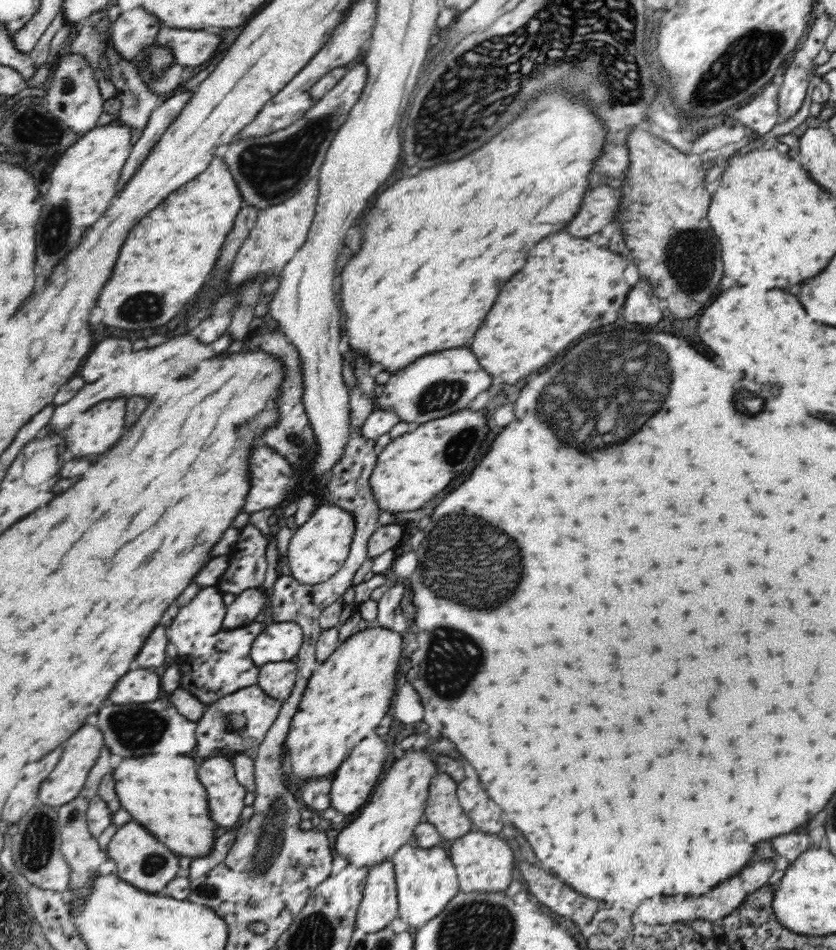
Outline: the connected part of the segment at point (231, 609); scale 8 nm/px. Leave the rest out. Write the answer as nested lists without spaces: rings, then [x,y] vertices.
[[[260,586],[246,589],[236,595],[232,604],[226,608],[222,629],[235,629],[256,620],[257,614],[262,612],[264,604],[268,602],[269,594],[270,590],[266,593],[264,588]]]

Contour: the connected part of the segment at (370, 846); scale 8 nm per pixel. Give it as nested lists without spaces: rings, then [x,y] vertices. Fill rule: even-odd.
[[[426,747],[405,752],[376,785],[370,800],[358,810],[358,816],[340,831],[336,852],[347,860],[348,865],[370,868],[383,860],[392,859],[396,851],[409,845],[413,830],[424,820],[430,781],[439,774],[430,756],[433,754],[428,753]]]

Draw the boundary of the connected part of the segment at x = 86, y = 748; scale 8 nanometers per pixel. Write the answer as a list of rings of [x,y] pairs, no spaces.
[[[86,724],[74,736],[70,736],[66,740],[66,746],[64,746],[64,752],[60,756],[60,762],[56,764],[56,768],[48,776],[48,780],[42,782],[42,786],[40,786],[38,798],[40,798],[42,804],[58,808],[64,806],[64,804],[68,804],[68,802],[71,802],[71,800],[74,800],[80,794],[80,791],[86,783],[86,778],[88,778],[88,774],[90,773],[90,768],[94,766],[96,758],[100,756],[102,746],[105,746],[104,742],[102,742],[102,736],[103,733],[99,728]]]

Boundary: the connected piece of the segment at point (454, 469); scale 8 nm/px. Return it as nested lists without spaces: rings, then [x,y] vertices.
[[[462,409],[451,415],[429,420],[414,431],[395,438],[378,453],[378,460],[369,476],[372,494],[380,512],[400,513],[422,508],[440,494],[462,472],[474,466],[482,444],[490,434],[486,409]]]

